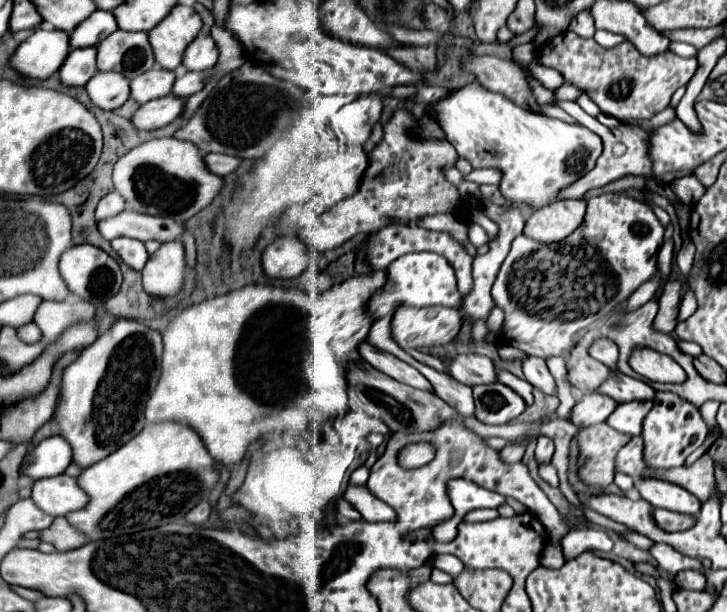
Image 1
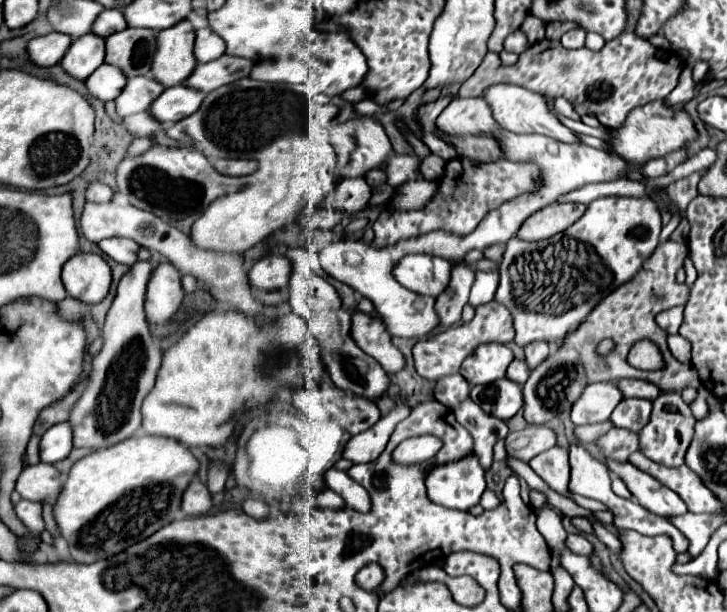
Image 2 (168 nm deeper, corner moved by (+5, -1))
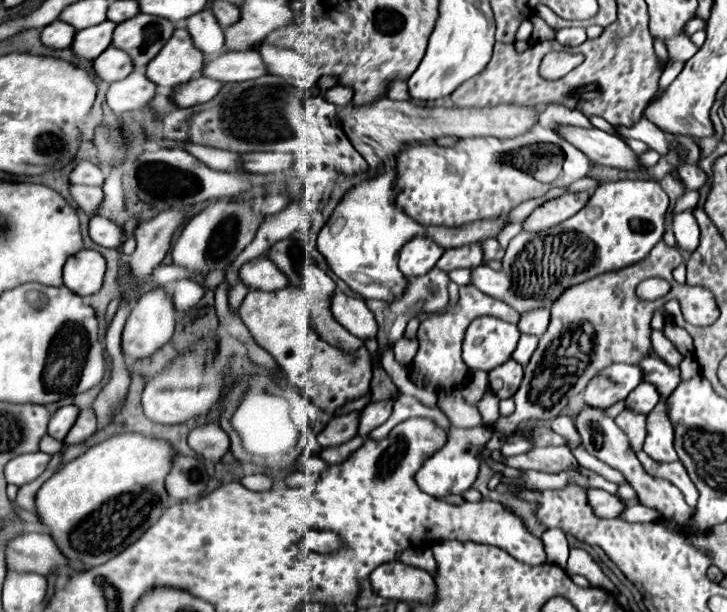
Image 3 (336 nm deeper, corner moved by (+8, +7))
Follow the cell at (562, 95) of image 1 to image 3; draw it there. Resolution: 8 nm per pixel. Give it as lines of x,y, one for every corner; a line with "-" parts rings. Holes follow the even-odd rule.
550,103
542,111
542,121
534,125
532,131
526,131
524,135
514,137
514,139
474,137
474,139
460,139
452,147
438,147
438,145
406,147
396,159
396,201
394,205
398,205
400,211
404,211
408,217
412,217
420,225
460,227
470,221
508,213
526,199
542,197
552,187
566,187
574,183
576,179
586,177
590,169
588,157
580,149
572,147
570,143
564,143
564,139
554,135
552,127
556,127
556,123
570,123
570,125
582,125
582,127
590,125
588,119
580,111
572,111
564,105

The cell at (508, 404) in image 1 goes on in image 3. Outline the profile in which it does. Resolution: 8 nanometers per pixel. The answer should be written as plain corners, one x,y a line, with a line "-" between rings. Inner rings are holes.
508,359
506,363
488,373
490,391
498,399
510,399
518,391
520,381
522,381
522,367
514,359

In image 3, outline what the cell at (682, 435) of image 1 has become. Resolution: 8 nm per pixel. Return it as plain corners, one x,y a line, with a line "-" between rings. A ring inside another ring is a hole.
660,399
658,405
646,415
646,441
644,451
654,461
676,461
678,455
674,451
674,427
668,417
666,401

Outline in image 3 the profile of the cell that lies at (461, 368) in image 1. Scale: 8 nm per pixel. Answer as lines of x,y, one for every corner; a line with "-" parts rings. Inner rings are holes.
494,317
472,321
462,345
462,359
472,371
492,371
506,363
520,339
518,327

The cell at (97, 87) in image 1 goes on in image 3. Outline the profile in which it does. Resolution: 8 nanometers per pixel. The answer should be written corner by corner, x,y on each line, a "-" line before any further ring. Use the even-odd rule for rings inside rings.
110,45
104,53
100,53
94,59
94,71
98,79
106,83
114,83
114,81
128,77
134,71
134,67
132,67
132,59
128,59
124,51

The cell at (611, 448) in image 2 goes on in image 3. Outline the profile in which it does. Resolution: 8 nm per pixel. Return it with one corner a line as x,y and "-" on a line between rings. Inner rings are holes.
624,409
624,411
614,419
616,425
628,435
630,445
632,445
634,451
640,451
640,449
642,449
642,443
644,443
644,437
646,437
644,419
646,419
646,415
634,413
634,411
630,411
630,409

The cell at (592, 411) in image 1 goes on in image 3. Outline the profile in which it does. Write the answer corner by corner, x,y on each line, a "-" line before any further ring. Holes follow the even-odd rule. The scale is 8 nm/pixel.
610,365
602,375
596,375
586,391
584,391
584,403
594,409
608,409
616,401
626,399
626,395
642,381
642,371
636,365

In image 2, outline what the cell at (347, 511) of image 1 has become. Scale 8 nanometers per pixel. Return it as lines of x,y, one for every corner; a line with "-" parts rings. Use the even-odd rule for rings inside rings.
321,489
315,493
315,501
321,505
321,507
343,507
343,497
337,495
335,491
331,489

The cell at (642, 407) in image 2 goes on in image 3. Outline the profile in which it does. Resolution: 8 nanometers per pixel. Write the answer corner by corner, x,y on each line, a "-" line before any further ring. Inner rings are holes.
640,383
640,387
636,387
636,391
632,391
626,397
626,407
634,413
650,413
654,409
654,405
660,401
660,395
656,391
656,387
652,387
650,383

